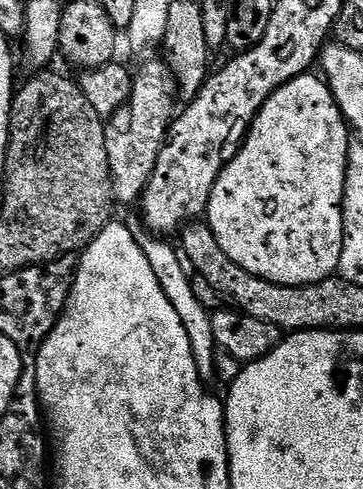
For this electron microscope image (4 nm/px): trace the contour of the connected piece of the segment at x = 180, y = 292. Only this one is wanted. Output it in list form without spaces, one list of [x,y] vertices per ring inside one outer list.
[[[132,222],[130,229],[137,241],[137,245],[141,245],[141,253],[145,253],[145,258],[149,260],[149,266],[157,276],[161,291],[165,293],[165,297],[168,298],[169,303],[176,310],[179,318],[181,318],[181,323],[185,326],[185,333],[189,336],[190,348],[193,351],[194,361],[197,364],[198,376],[201,377],[202,383],[208,387],[216,386],[218,382],[215,371],[215,354],[218,347],[213,337],[211,315],[209,311],[205,311],[200,299],[195,295],[195,289],[189,279],[190,274],[184,260],[180,257],[176,248],[174,250],[167,244],[170,242],[161,240],[160,236],[152,235],[143,226],[142,222]]]

